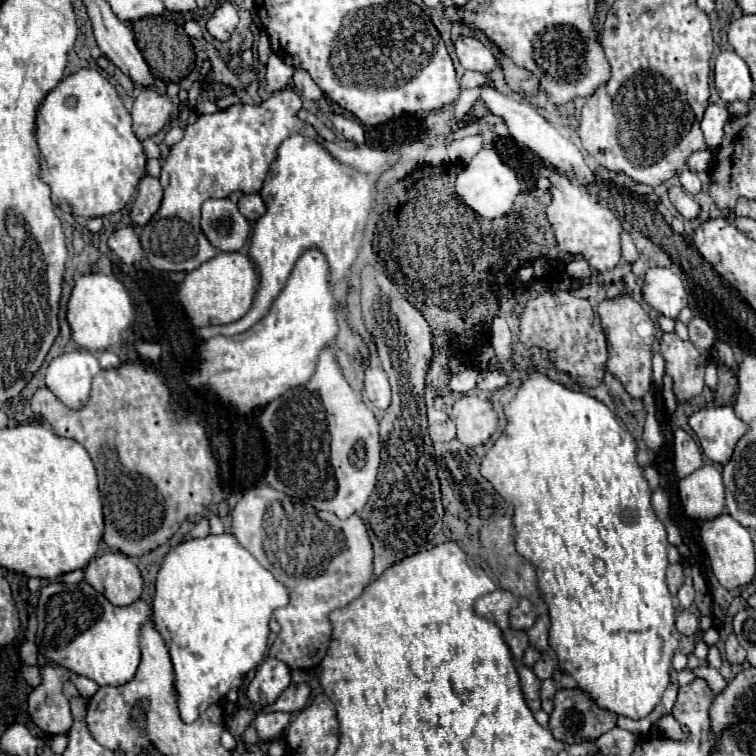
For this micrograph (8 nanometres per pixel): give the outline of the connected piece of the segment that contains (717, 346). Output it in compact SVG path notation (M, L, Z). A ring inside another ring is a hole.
M717 339L714 343L714 350L718 352L718 354L716 354L716 360L724 362L724 364L726 364L726 366L730 366L730 368L736 368L733 346L730 342L724 342Z

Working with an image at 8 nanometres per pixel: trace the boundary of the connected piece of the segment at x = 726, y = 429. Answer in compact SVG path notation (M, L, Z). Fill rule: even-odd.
M730 406L706 408L692 414L690 428L696 432L702 452L718 464L726 464L730 460L736 442L748 430Z

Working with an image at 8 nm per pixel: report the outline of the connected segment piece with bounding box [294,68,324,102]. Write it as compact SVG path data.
M296 68L296 70L294 70L294 86L296 86L296 90L298 90L304 98L308 98L308 100L318 102L318 100L324 96L322 90L316 86L316 82L310 78L310 74L308 74L306 70L302 70L302 68Z

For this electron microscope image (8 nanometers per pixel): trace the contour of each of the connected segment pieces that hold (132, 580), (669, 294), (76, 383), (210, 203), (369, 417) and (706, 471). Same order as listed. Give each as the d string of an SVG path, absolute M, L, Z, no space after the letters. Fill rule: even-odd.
M106 552L84 568L84 582L114 606L128 606L140 598L142 576L136 564L120 552Z
M656 266L656 268L650 268L650 270L646 272L646 276L644 276L642 300L644 300L650 308L658 310L660 314L664 314L664 316L668 316L668 318L678 318L680 310L688 304L688 294L686 294L686 290L684 290L684 282L682 282L682 278L680 278L678 272L674 272L674 270L670 270L670 268L658 268L658 266Z
M78 348L50 362L46 370L46 386L70 408L80 408L88 400L92 376L100 372L94 352Z
M212 198L202 204L202 232L218 250L238 252L248 240L250 224L240 214L236 202L230 198Z
M326 348L320 354L318 368L312 380L296 390L284 392L284 396L272 400L260 414L260 424L268 442L268 470L266 480L272 488L294 496L316 510L330 510L340 520L360 514L368 496L376 486L376 472L380 466L380 438L378 438L378 420L372 410L364 406L358 394L344 380L338 364L334 362L332 348Z
M704 464L678 484L684 510L694 520L714 520L724 512L724 484L718 468Z

